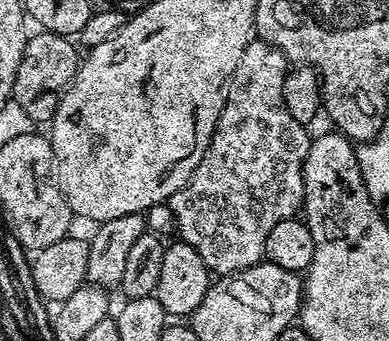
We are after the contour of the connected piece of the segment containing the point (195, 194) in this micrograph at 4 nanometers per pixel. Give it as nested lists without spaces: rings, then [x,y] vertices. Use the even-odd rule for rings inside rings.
[[[261,39],[251,40],[244,55],[240,55],[240,63],[236,63],[236,71],[232,71],[230,80],[226,82],[220,119],[210,145],[195,167],[190,182],[168,200],[177,236],[197,251],[211,274],[239,273],[259,264],[266,251],[268,231],[303,208],[302,164],[312,137],[306,134],[307,126],[296,123],[296,119],[288,115],[288,107],[284,107],[287,72],[286,56],[279,49]]]

